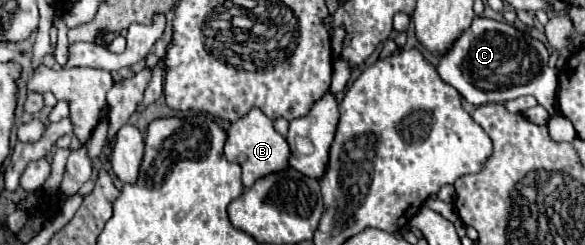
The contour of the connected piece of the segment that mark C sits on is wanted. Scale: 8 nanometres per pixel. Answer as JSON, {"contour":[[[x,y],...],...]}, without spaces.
{"contour":[[[476,16],[472,26],[454,42],[452,50],[448,50],[440,58],[436,70],[446,84],[456,88],[462,98],[474,106],[490,102],[508,102],[518,96],[532,94],[538,104],[544,106],[550,116],[554,116],[558,112],[558,74],[556,70],[548,68],[548,56],[548,48],[540,40],[532,38],[528,32],[520,32],[512,24]]]}

